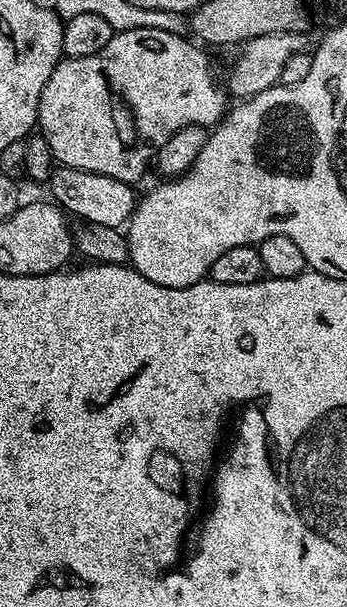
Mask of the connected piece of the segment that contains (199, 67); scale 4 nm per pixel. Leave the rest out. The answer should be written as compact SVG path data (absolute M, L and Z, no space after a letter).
M142 27L134 31L113 32L110 43L94 55L65 56L54 67L50 79L46 79L38 107L38 131L46 143L50 143L53 158L66 167L136 183L150 169L156 152L166 139L170 139L170 135L182 131L187 125L212 127L223 118L226 93L221 82L219 85L212 81L212 65L203 51L195 40L187 36L179 37L170 31Z

